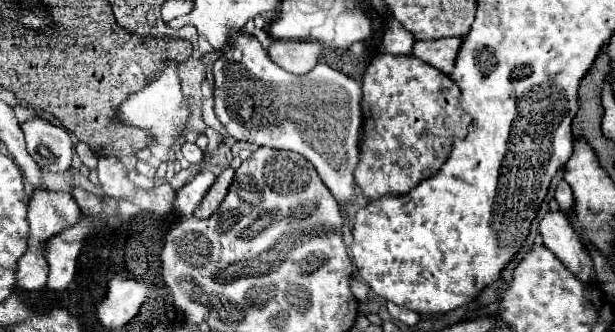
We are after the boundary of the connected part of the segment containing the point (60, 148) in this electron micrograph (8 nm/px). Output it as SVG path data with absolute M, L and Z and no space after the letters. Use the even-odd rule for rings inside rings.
M31 118L21 126L27 142L27 152L43 170L63 172L71 168L73 146L67 132L45 118Z

